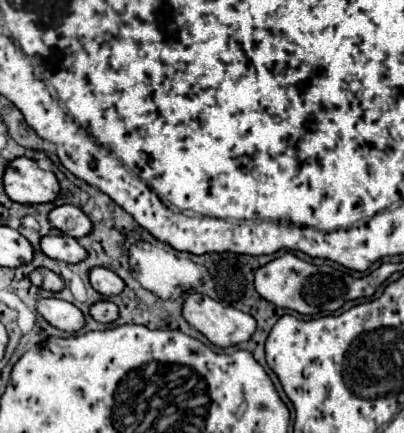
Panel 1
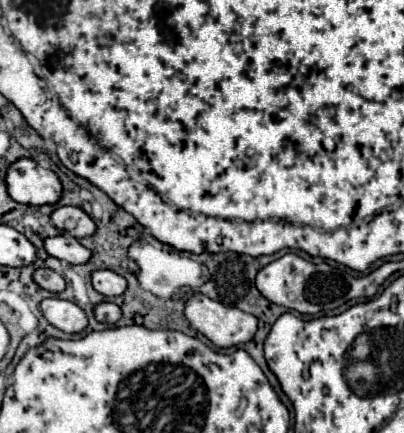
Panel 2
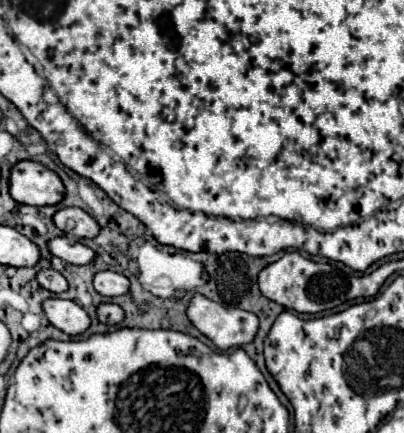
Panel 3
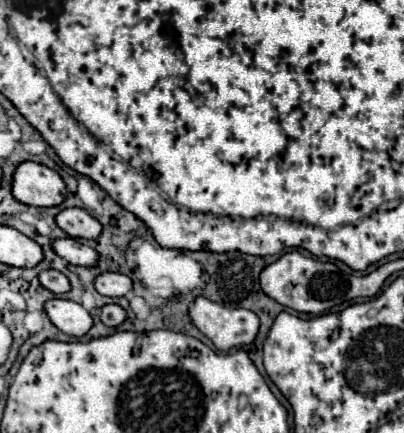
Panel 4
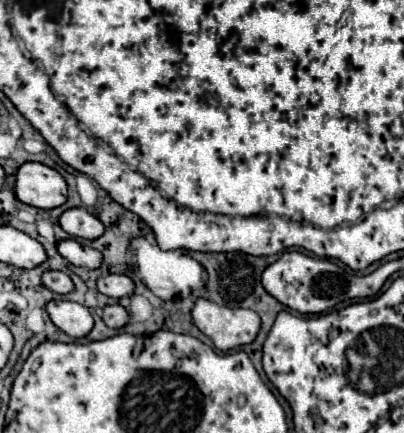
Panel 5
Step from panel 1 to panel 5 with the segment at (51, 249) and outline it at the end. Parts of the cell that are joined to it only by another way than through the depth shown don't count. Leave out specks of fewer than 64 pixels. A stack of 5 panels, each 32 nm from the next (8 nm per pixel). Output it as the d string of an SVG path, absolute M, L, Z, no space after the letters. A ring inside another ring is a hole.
M62 240L58 242L58 252L74 266L86 266L88 270L100 268L102 264L102 254L92 248L92 246L84 246L78 240Z

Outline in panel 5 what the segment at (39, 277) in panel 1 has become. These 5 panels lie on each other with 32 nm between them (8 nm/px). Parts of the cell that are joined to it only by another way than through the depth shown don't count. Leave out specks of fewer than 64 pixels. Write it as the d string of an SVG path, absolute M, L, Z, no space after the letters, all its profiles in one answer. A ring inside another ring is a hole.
M58 270L44 272L42 282L46 288L50 288L52 292L58 292L58 294L68 294L74 290L74 282L70 280L70 276L64 272L58 272Z

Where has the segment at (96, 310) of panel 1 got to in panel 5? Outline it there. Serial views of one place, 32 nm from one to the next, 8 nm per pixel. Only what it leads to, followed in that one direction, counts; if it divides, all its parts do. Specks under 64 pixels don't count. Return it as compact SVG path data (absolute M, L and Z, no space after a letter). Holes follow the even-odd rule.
M114 304L114 306L106 306L106 308L102 310L102 320L106 322L106 326L110 326L110 328L114 328L114 330L120 330L122 326L128 324L130 314L128 314L128 310L126 310L124 306Z

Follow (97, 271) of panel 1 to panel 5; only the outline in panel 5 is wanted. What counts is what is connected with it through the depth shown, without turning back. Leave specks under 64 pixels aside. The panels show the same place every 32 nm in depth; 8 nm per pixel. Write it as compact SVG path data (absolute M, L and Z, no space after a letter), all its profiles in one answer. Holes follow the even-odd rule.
M108 274L98 278L98 292L110 298L124 298L134 292L134 282L130 276L124 274Z

